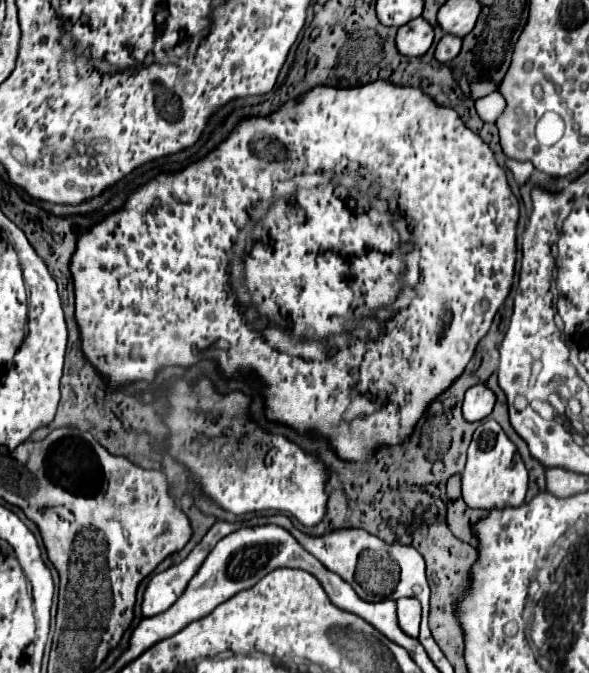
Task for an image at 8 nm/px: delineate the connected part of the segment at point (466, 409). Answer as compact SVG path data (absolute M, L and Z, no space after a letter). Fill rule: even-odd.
M476 384L468 388L464 396L464 406L462 406L464 418L468 422L484 420L486 416L490 416L494 404L496 404L496 394L486 384Z

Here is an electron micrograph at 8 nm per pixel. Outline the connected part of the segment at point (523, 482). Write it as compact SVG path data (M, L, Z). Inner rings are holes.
M492 418L484 420L472 438L468 448L468 462L462 472L462 496L470 508L504 508L504 506L520 506L524 502L528 490L528 470L516 450L516 446L508 440L500 424Z

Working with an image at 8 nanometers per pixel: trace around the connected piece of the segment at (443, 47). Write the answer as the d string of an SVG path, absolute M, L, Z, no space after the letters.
M444 34L436 46L436 60L438 62L450 62L460 52L460 44L462 44L462 38Z

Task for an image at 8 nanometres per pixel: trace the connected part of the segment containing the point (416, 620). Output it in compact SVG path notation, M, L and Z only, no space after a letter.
M400 598L398 600L398 620L400 620L400 628L416 638L418 636L418 628L420 628L420 602L416 598Z

